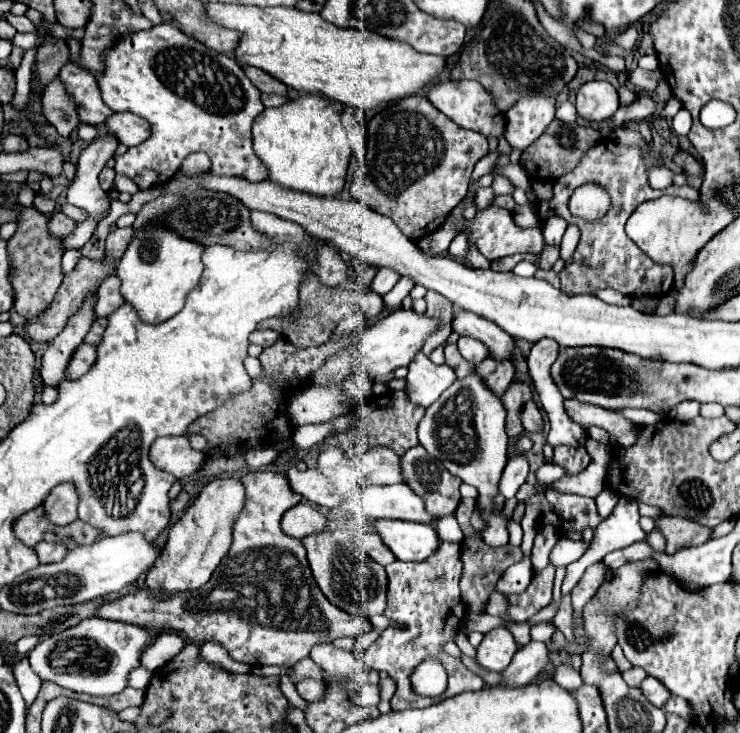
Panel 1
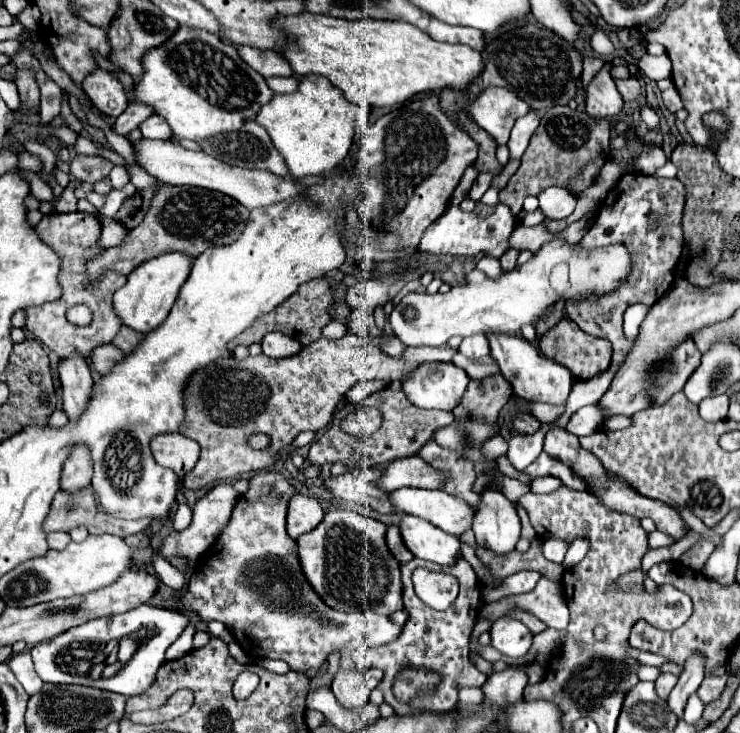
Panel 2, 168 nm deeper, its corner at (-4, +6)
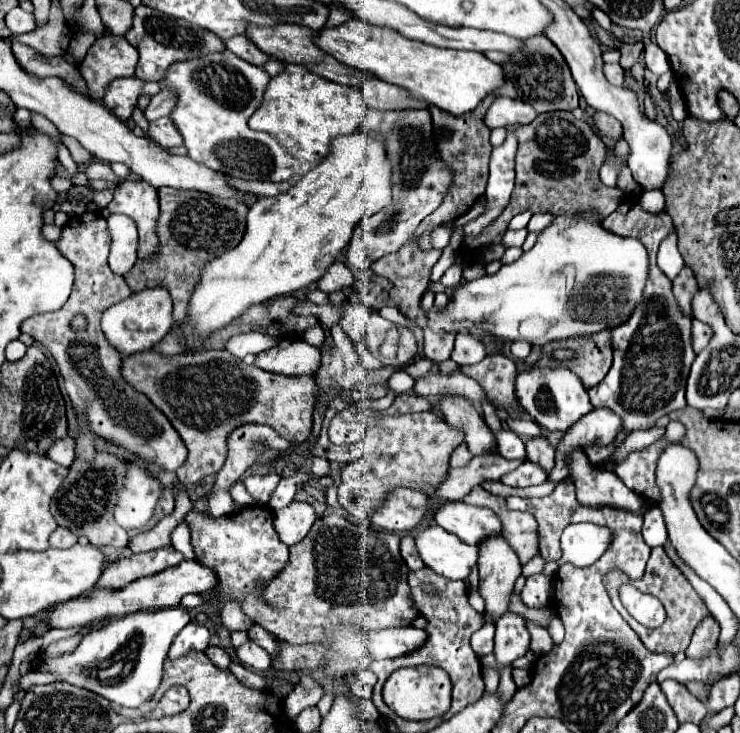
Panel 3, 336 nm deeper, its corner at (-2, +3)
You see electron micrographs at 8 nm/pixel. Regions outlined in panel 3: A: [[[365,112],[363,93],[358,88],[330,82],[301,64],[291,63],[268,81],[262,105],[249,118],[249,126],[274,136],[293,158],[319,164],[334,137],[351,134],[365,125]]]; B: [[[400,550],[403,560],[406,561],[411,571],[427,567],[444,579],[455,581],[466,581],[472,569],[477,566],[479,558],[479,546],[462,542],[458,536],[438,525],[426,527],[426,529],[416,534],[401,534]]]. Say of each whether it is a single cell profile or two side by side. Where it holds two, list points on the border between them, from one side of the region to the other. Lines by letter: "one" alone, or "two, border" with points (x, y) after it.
A: one
B: two, border (414, 534), (416, 551), (425, 566)

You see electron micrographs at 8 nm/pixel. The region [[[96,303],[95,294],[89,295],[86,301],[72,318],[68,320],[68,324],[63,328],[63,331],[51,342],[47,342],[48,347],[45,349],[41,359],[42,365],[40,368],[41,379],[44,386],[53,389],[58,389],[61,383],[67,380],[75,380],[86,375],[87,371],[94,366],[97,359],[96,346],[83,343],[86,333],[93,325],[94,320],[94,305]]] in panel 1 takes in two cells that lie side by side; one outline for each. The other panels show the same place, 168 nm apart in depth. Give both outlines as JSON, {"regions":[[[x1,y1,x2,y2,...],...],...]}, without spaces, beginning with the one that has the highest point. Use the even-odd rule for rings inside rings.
{"regions":[[[95,294,89,295,77,314,68,320,63,331,54,340,47,342,48,347,41,357,42,368,39,373,44,386,57,390,61,383,67,382,67,364,71,355,82,344,95,321,95,303]],[[82,342,75,353,71,355,70,362,67,364,67,378,75,380,83,377,94,366,96,359,96,346]]]}

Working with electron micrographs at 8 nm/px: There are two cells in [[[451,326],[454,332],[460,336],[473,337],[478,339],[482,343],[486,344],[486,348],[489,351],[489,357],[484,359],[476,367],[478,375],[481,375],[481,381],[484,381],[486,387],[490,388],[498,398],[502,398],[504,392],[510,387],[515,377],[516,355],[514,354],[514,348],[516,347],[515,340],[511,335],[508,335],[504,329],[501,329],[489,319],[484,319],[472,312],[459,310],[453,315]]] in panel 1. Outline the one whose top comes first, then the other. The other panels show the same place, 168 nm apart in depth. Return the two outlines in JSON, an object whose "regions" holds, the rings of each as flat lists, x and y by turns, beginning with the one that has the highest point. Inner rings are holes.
{"regions":[[[459,310,453,315,451,326,458,335,473,337,486,344,492,359,511,360,511,363,516,361,515,340,493,321,472,312]],[[492,357,484,359,476,367,478,375,481,375,481,381,484,381,486,387,490,388,498,398,502,398,504,392,510,387,515,377,515,363,511,360,494,360]]]}

